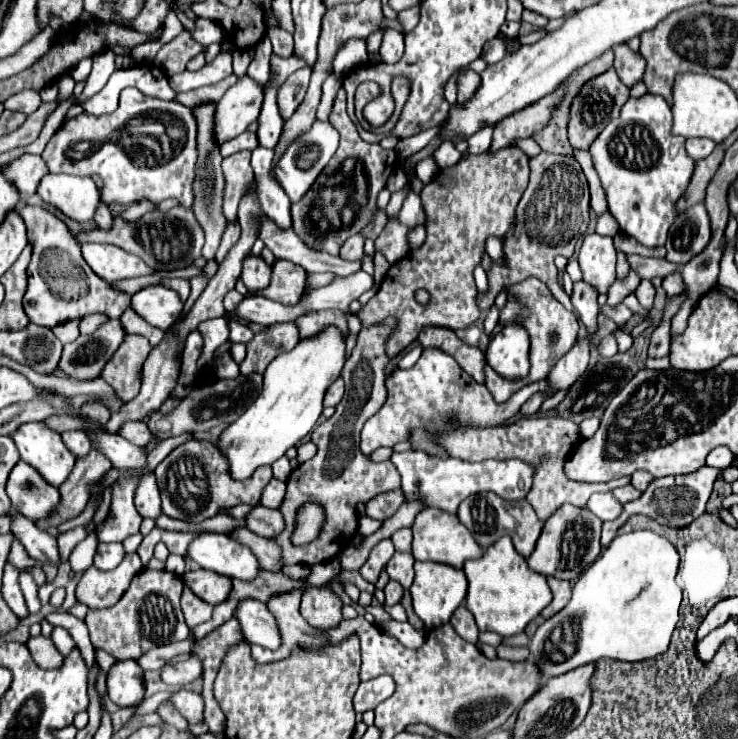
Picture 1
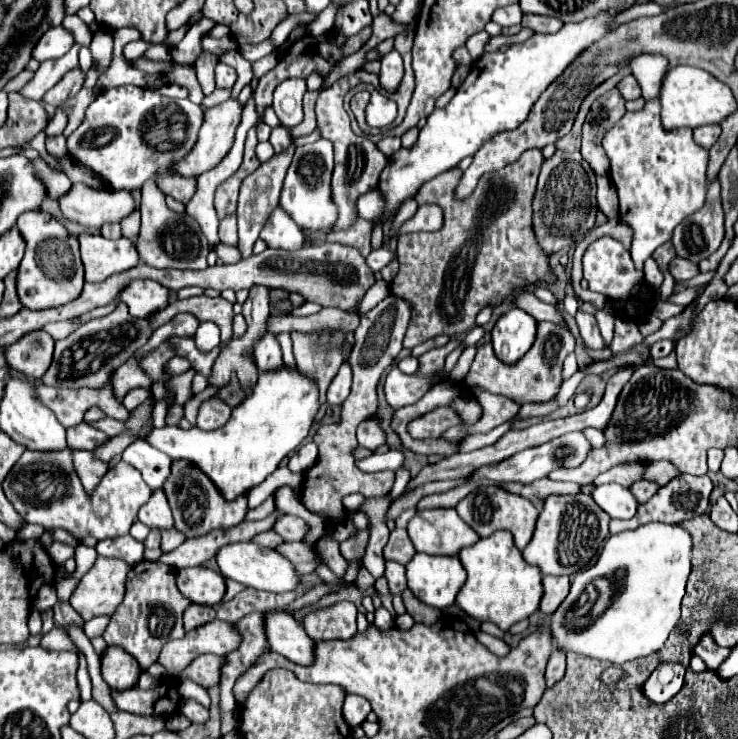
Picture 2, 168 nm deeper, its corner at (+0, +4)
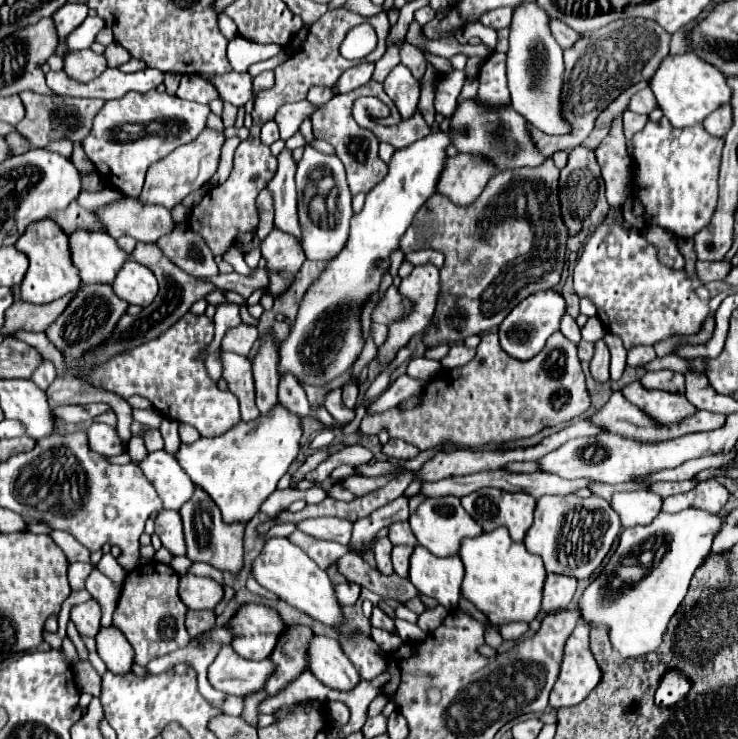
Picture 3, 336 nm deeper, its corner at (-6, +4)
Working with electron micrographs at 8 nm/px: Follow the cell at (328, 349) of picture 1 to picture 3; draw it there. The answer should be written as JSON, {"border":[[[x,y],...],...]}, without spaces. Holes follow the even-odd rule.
{"border":[[[278,405],[270,417],[248,423],[240,421],[224,435],[202,437],[192,445],[180,445],[176,459],[192,483],[204,489],[218,505],[224,523],[248,523],[260,511],[260,505],[276,491],[280,477],[296,459],[300,437],[300,419]]]}

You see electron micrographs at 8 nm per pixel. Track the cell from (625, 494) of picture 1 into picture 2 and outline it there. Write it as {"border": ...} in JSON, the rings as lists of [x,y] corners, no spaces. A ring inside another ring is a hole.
{"border":[[[636,481],[636,483],[632,483],[628,489],[630,489],[630,493],[636,497],[636,501],[638,503],[644,503],[644,501],[648,501],[654,493],[656,493],[656,489],[658,489],[660,485],[658,483],[654,483],[654,481]]]}

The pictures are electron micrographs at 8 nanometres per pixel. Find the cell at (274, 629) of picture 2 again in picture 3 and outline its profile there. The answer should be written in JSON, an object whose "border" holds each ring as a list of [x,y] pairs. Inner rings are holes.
{"border":[[[314,635],[310,641],[310,671],[318,681],[336,691],[352,691],[362,681],[340,643],[324,635]]]}

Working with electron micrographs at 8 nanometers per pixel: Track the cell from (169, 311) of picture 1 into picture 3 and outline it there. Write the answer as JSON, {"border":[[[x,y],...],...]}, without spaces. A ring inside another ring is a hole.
{"border":[[[128,259],[114,279],[114,291],[120,299],[128,301],[130,305],[150,305],[150,301],[158,293],[156,277],[150,269]]]}

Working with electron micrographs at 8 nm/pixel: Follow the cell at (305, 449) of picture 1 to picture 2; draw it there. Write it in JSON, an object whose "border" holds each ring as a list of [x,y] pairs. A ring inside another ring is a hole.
{"border":[[[308,441],[304,443],[300,449],[294,451],[294,455],[290,457],[290,463],[288,467],[292,469],[292,473],[304,473],[306,469],[310,469],[316,461],[316,455],[318,455],[318,447],[314,441]]]}

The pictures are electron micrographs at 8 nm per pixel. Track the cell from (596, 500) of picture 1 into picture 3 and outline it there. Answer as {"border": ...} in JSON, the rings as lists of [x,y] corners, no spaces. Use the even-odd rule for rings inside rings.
{"border":[[[650,489],[634,493],[616,493],[612,497],[612,507],[620,515],[624,527],[650,525],[662,509],[662,497]]]}

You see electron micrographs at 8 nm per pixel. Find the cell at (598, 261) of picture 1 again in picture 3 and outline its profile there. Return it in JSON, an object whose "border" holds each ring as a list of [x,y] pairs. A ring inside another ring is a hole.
{"border":[[[618,223],[598,225],[586,241],[582,255],[574,267],[574,291],[578,297],[588,297],[596,305],[598,319],[602,321],[604,329],[612,335],[618,335],[626,351],[636,345],[656,345],[674,335],[696,335],[710,313],[708,301],[700,299],[694,293],[694,283],[692,279],[688,279],[688,273],[684,269],[670,269],[668,265],[658,261],[656,247],[646,241],[646,237],[638,229],[626,229]]]}

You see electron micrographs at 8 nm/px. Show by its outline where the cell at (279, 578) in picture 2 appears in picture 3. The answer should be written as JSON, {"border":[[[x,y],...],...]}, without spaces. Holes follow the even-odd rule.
{"border":[[[272,537],[264,545],[260,557],[254,561],[252,573],[260,585],[264,585],[268,591],[276,593],[282,601],[294,605],[302,613],[320,621],[322,625],[328,625],[334,629],[342,627],[342,623],[344,623],[342,607],[334,595],[334,585],[330,583],[328,573],[322,571],[300,547],[290,543],[286,537]]]}

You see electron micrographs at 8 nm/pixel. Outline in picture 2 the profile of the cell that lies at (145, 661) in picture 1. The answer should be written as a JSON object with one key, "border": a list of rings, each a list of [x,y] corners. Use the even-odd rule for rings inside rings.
{"border":[[[214,619],[208,625],[200,625],[188,631],[182,639],[168,641],[168,645],[164,645],[158,655],[158,663],[166,667],[170,677],[176,677],[176,673],[180,673],[180,669],[184,669],[198,655],[202,653],[224,655],[236,649],[238,643],[240,633],[236,633],[234,625]]]}

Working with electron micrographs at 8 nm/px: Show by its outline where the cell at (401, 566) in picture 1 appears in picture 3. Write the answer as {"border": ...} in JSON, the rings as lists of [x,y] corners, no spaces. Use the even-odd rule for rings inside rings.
{"border":[[[392,523],[392,525],[388,525],[388,539],[394,545],[412,545],[412,547],[418,545],[418,541],[416,541],[416,537],[414,537],[408,523]]]}

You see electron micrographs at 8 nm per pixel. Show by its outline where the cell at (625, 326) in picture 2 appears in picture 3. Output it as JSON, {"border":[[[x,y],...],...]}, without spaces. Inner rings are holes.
{"border":[[[638,347],[638,349],[632,349],[628,353],[628,365],[630,367],[644,367],[646,363],[650,363],[654,359],[656,359],[654,347]]]}

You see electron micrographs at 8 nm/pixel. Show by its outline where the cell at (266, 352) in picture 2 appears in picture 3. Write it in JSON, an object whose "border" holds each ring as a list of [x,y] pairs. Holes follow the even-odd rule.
{"border":[[[282,377],[280,379],[278,397],[280,397],[280,403],[290,413],[294,413],[296,417],[304,419],[304,417],[310,415],[310,403],[306,399],[306,393],[304,393],[302,385],[298,387],[298,381],[294,381],[294,377]]]}

